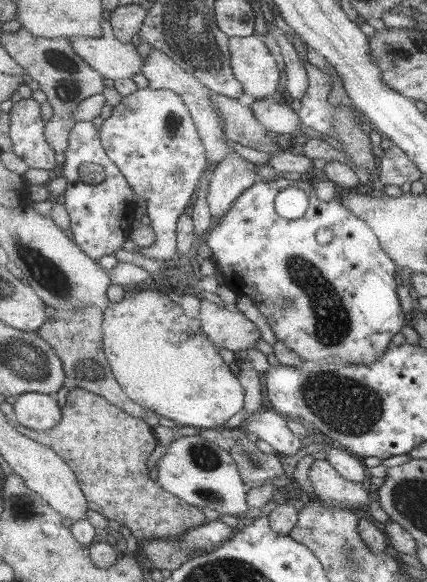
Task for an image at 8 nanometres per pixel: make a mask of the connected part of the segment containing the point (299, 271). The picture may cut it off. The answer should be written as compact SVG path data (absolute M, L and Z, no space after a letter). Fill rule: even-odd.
M281 177L275 179L275 181L259 180L249 190L245 191L237 201L235 206L231 207L231 210L227 212L227 215L221 218L221 220L214 222L208 233L205 235L208 241L208 245L213 250L213 259L217 271L223 276L224 285L231 291L234 291L238 296L244 296L253 302L253 305L257 307L259 312L267 319L271 330L274 335L281 341L287 344L288 348L291 348L296 354L299 354L304 361L314 361L321 365L371 365L376 361L379 361L385 352L388 352L390 348L391 340L395 334L399 334L403 330L403 326L407 324L409 320L408 315L403 311L401 300L399 299L397 284L397 278L395 274L402 273L398 268L397 263L383 250L379 237L375 234L374 229L370 225L355 216L355 213L343 205L341 200L336 198L330 201L321 201L315 194L314 182L311 182L309 178L302 178L298 181L286 180ZM287 187L297 187L307 192L310 198L310 206L303 218L299 220L289 220L283 218L276 208L277 195ZM322 227L327 227L332 231L332 239L325 245L320 244L317 240L317 232Z

